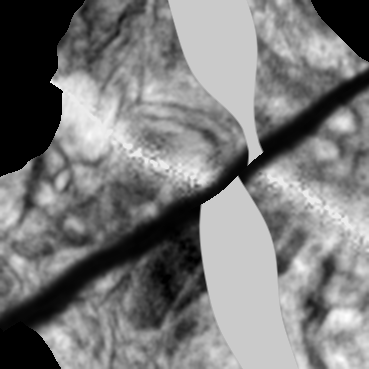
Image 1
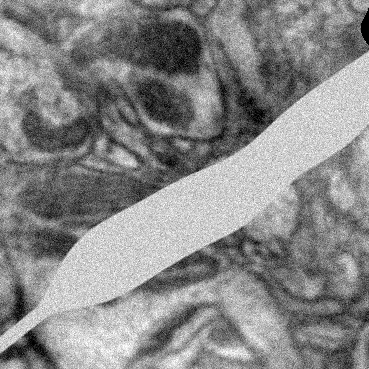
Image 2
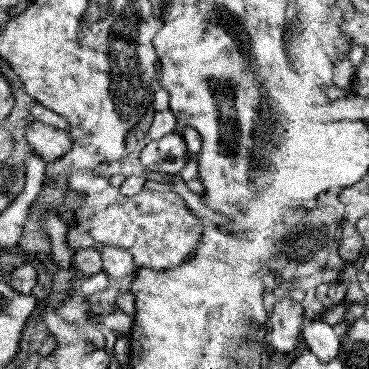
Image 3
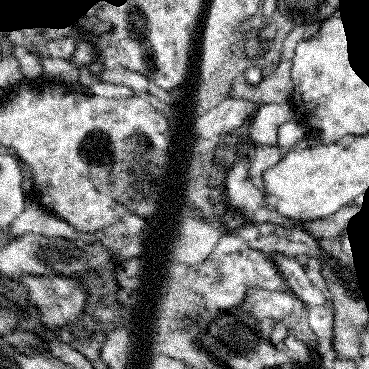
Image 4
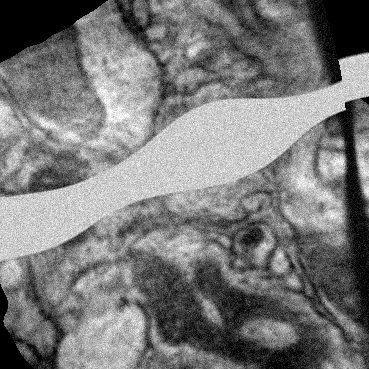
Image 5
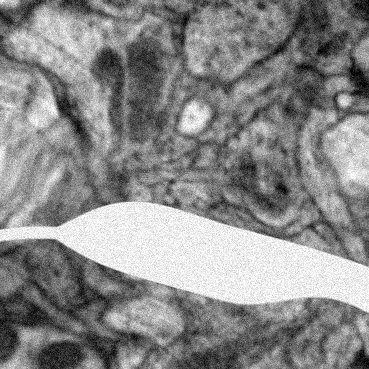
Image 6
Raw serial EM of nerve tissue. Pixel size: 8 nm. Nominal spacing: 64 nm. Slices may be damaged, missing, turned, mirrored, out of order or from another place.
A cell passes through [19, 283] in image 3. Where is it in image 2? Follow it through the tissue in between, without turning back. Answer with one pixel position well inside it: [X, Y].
[327, 336]

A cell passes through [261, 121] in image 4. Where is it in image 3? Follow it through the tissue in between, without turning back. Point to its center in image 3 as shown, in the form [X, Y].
[344, 73]

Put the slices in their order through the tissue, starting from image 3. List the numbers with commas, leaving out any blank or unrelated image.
3, 5, 2, 1, 6, 4

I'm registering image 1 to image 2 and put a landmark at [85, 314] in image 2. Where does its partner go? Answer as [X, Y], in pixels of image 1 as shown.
[197, 355]

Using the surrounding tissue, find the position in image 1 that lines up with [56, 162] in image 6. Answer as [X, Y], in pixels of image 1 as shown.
[356, 277]

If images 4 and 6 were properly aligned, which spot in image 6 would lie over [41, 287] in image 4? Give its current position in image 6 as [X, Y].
[39, 248]

